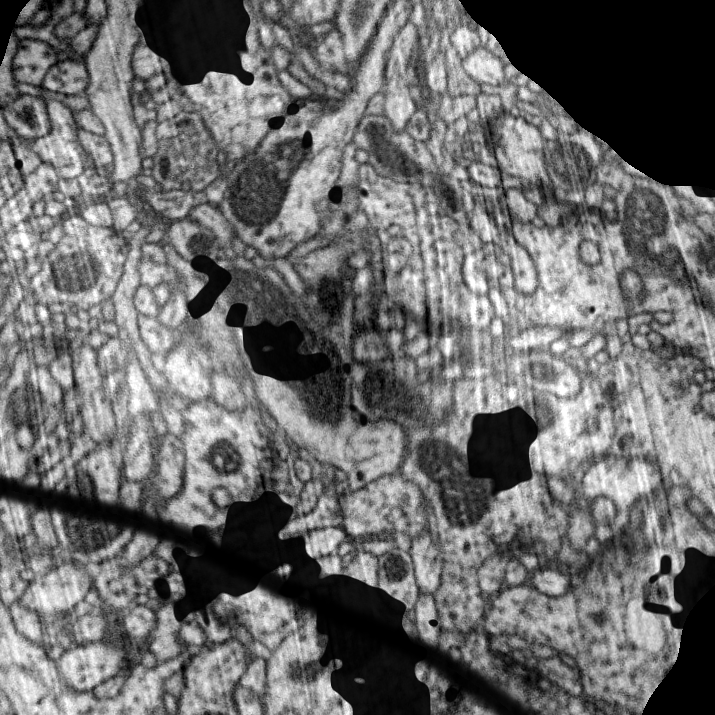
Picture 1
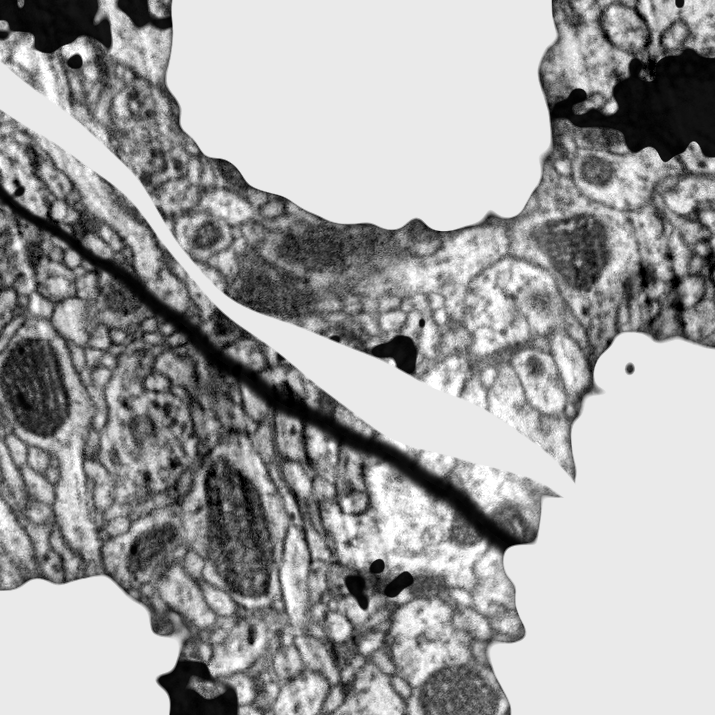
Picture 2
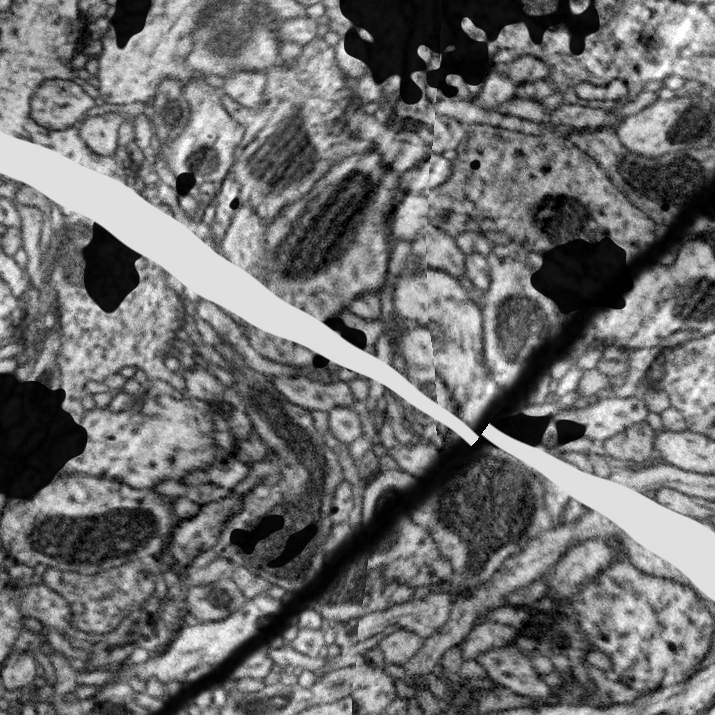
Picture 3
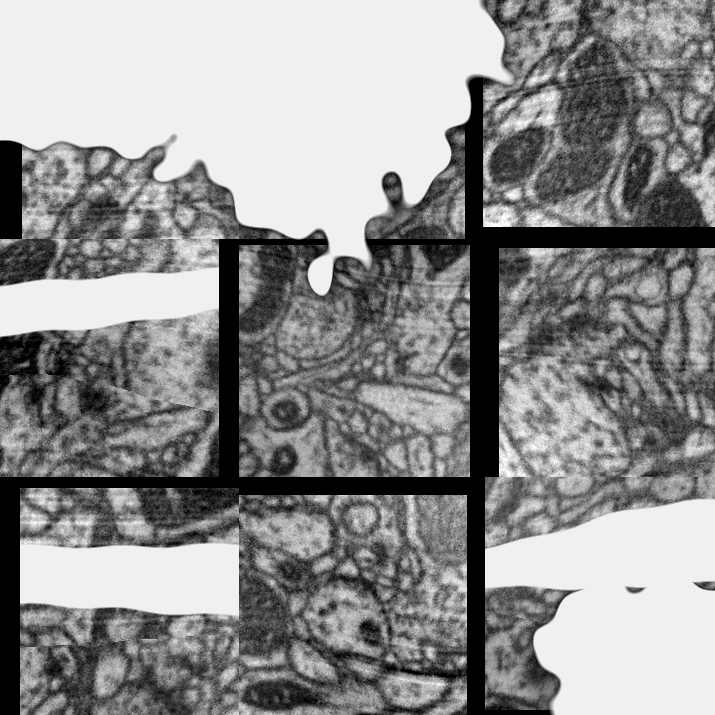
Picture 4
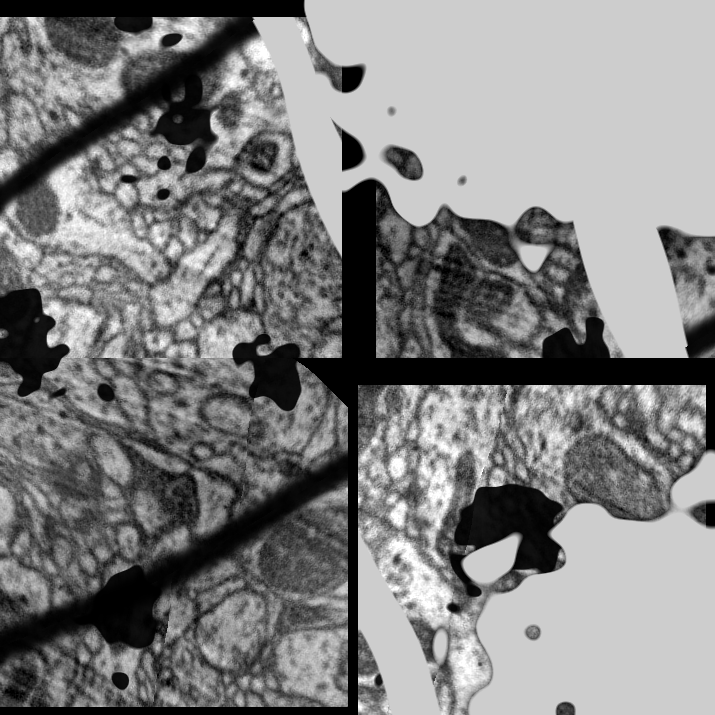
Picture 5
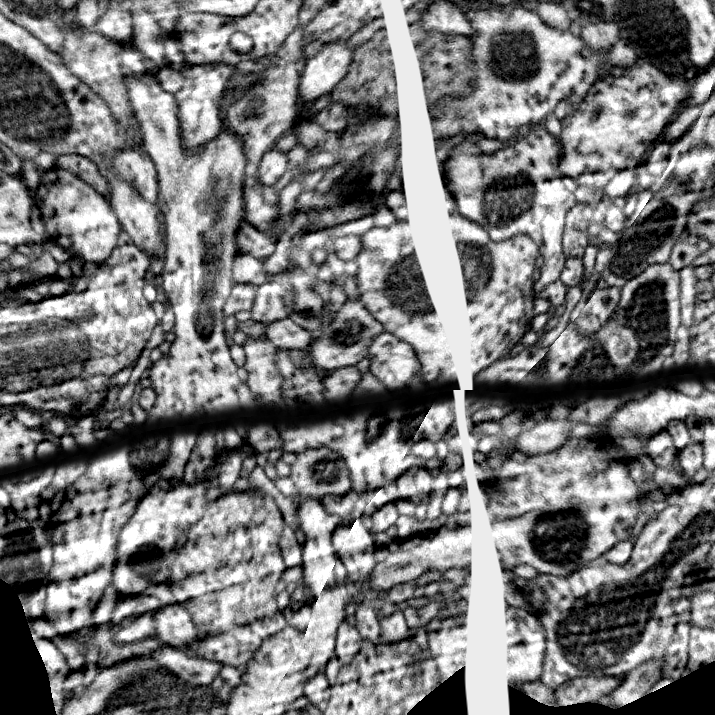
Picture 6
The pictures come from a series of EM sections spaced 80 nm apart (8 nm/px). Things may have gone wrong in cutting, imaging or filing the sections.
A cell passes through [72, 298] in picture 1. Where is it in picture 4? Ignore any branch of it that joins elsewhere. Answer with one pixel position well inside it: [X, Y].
[354, 469]

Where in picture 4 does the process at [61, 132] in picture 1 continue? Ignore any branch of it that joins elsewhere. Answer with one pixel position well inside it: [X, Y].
[440, 251]

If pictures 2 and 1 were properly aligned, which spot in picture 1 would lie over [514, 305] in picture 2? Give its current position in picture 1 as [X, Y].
[397, 514]

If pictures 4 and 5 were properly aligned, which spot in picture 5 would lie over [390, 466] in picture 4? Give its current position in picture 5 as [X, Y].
[152, 224]

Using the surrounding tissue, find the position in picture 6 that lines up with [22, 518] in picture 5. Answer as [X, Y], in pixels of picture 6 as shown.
[396, 180]

